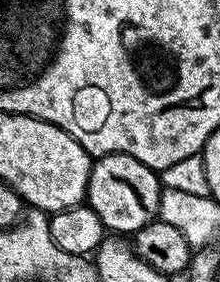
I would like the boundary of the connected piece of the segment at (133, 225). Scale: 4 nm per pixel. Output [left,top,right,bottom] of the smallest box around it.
[85,155,160,233]

